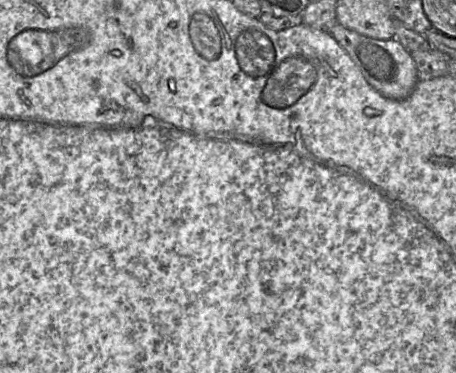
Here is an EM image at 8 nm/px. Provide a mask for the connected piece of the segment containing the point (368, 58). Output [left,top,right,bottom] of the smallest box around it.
[329,23,419,100]

